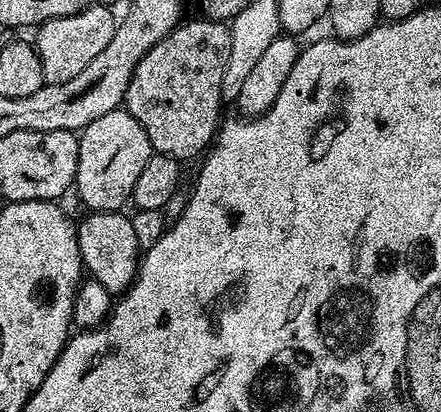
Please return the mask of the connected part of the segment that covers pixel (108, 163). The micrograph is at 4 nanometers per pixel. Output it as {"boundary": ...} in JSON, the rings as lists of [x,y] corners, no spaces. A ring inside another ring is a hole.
{"boundary":[[[120,107],[109,111],[109,115],[101,115],[101,119],[93,119],[78,134],[79,139],[79,162],[75,172],[74,192],[79,192],[79,197],[88,206],[88,210],[97,213],[114,213],[124,208],[131,200],[133,183],[137,183],[145,163],[149,163],[152,155],[149,135],[145,135],[145,127],[133,119],[133,115],[127,112],[126,108]]]}

